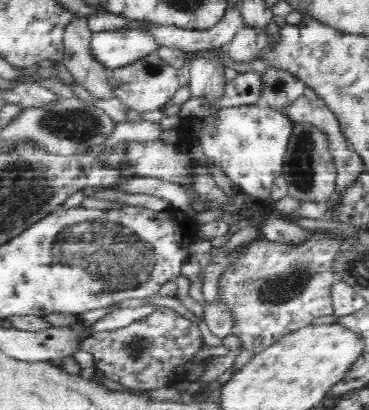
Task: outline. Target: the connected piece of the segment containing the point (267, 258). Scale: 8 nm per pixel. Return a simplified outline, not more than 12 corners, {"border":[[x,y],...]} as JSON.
{"border":[[260,238],[218,290],[260,353],[333,314],[339,245]]}

